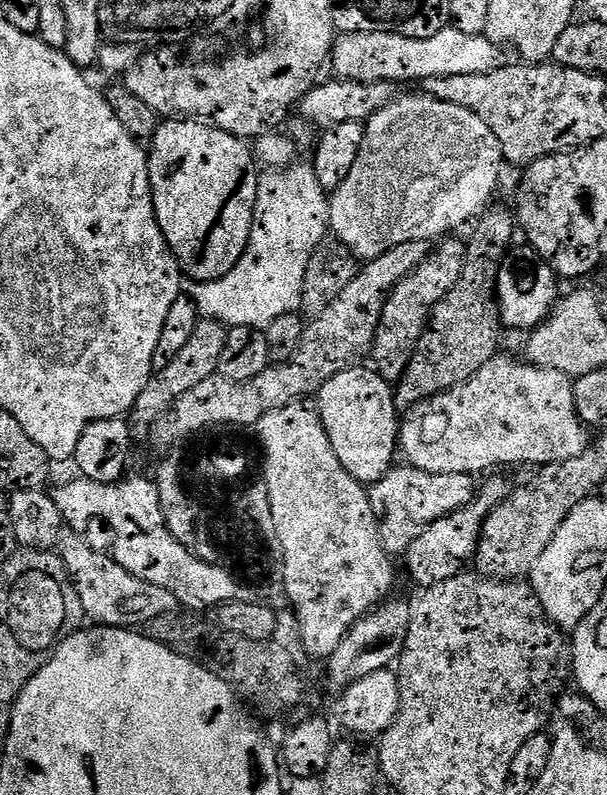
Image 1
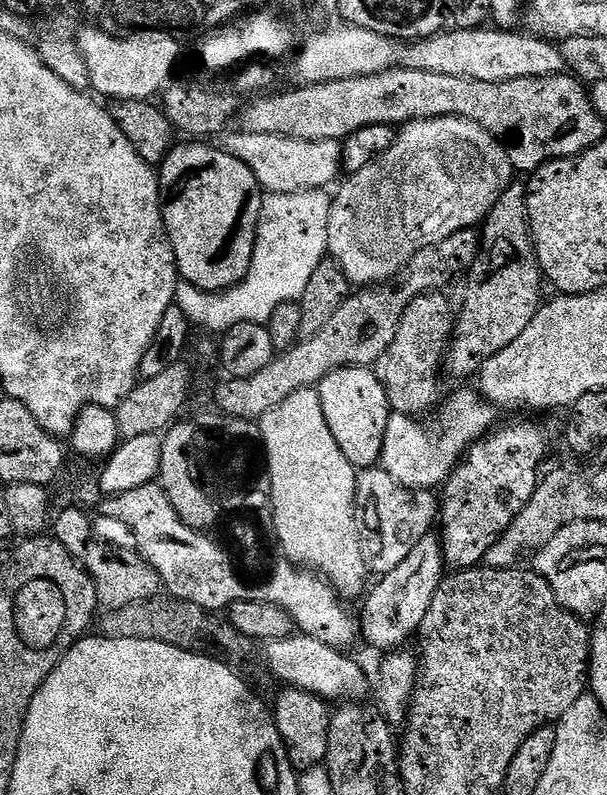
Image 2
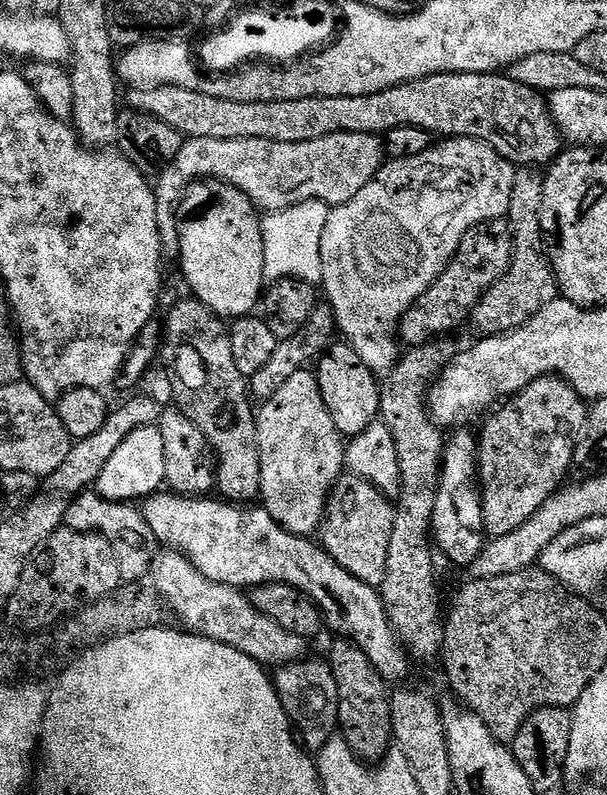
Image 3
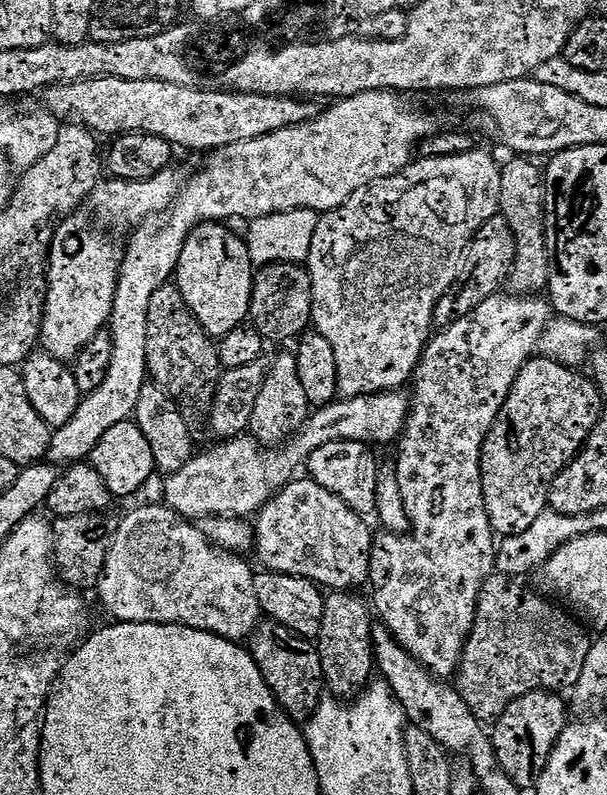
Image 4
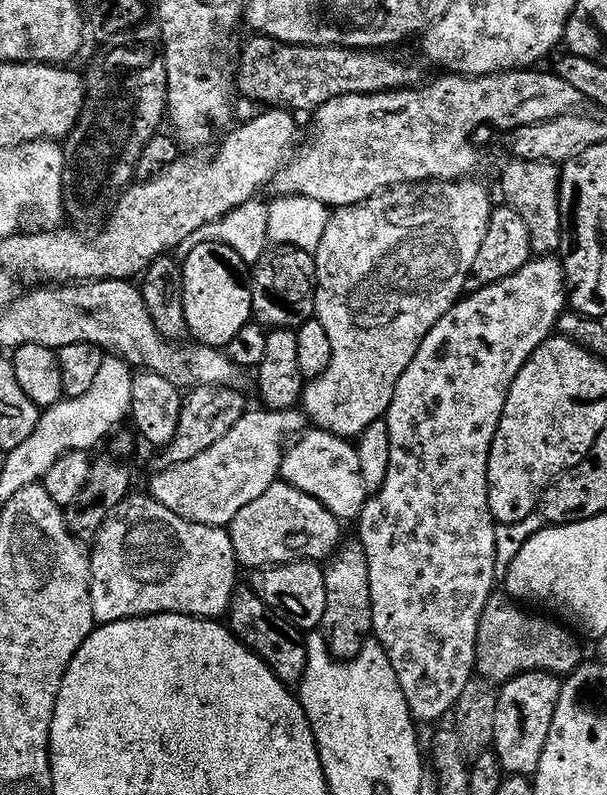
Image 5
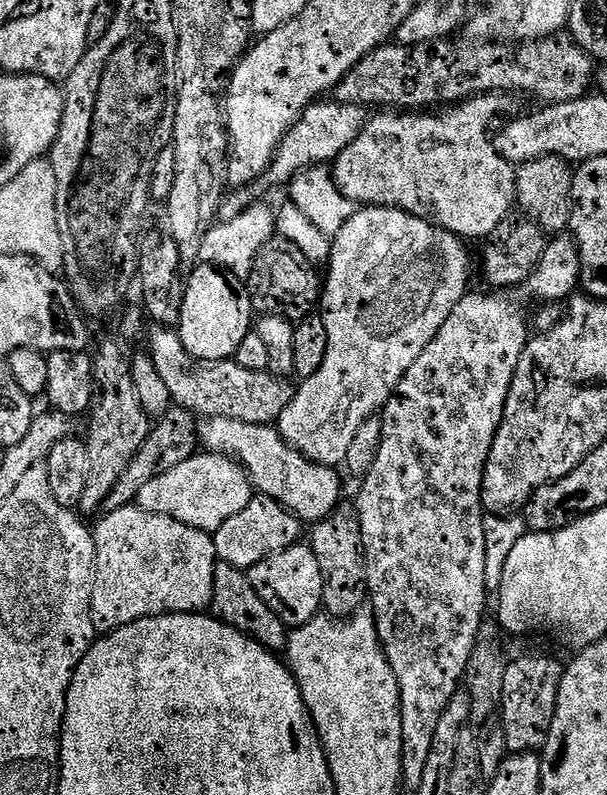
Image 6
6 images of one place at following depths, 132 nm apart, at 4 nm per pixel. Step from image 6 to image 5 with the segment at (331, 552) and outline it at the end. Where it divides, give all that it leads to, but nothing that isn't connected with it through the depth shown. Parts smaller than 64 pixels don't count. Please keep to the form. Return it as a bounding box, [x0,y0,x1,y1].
[322,542,372,662]

